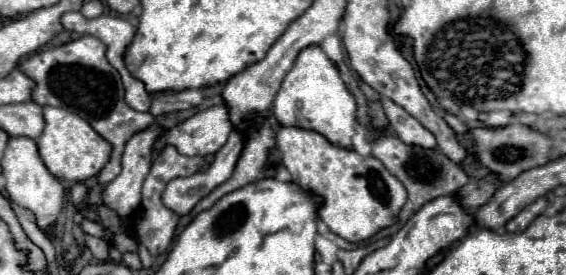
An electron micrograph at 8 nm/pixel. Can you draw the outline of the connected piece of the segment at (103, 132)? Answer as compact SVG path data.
M83 35L67 45L45 49L41 53L31 55L29 59L19 63L19 69L27 73L35 83L33 101L39 105L51 105L65 111L71 111L83 117L103 139L113 145L111 161L101 169L99 183L109 185L121 173L121 153L131 135L149 127L155 119L151 113L137 113L125 103L125 89L121 83L121 75L105 57L105 43L101 39Z

